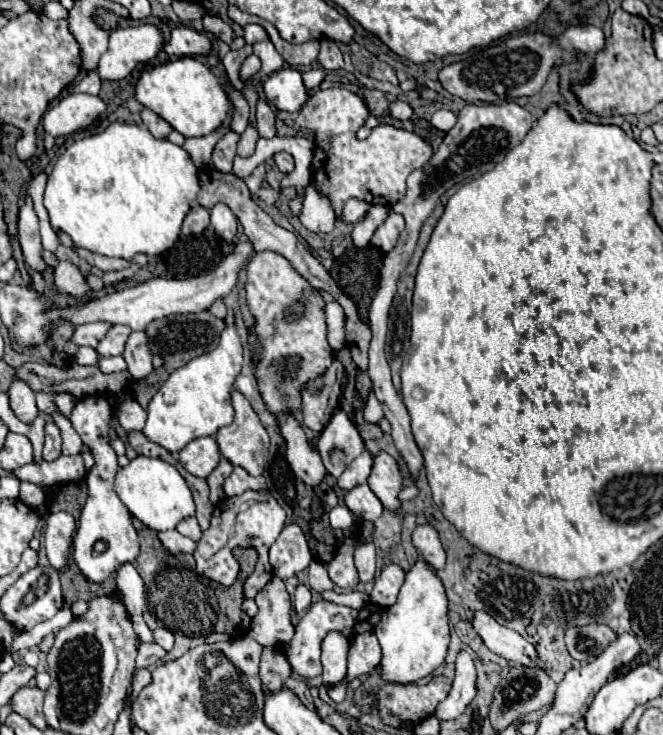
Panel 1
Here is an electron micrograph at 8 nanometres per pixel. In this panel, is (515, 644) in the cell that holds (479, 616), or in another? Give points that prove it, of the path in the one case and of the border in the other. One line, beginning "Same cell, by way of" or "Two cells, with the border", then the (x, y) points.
Same cell, by way of (495, 634)

